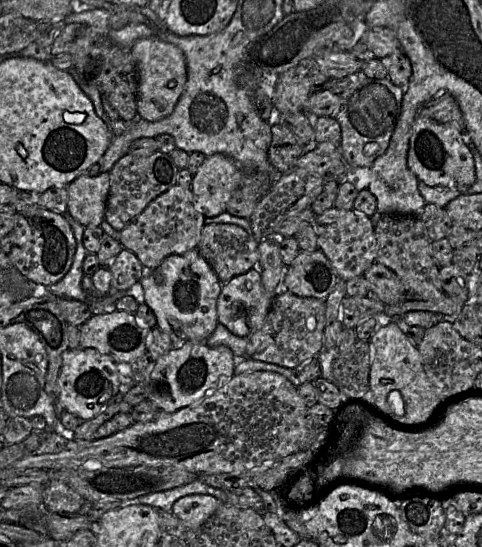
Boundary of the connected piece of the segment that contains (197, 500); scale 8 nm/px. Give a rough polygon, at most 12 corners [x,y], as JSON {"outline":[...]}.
{"outline":[[191,494],[171,512],[197,529],[221,504],[214,496]]}

